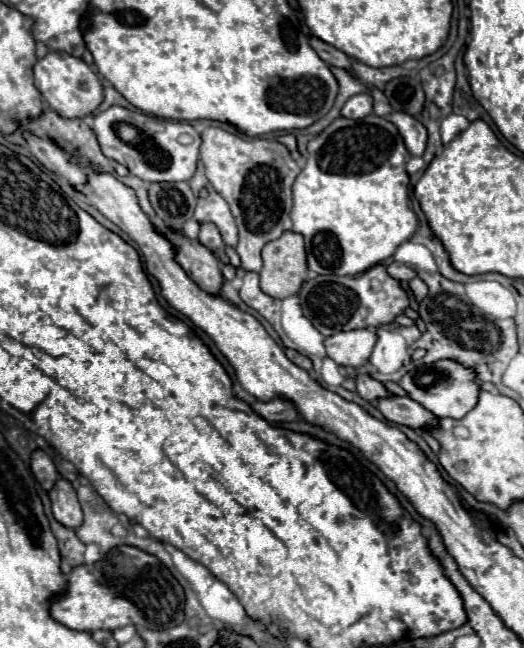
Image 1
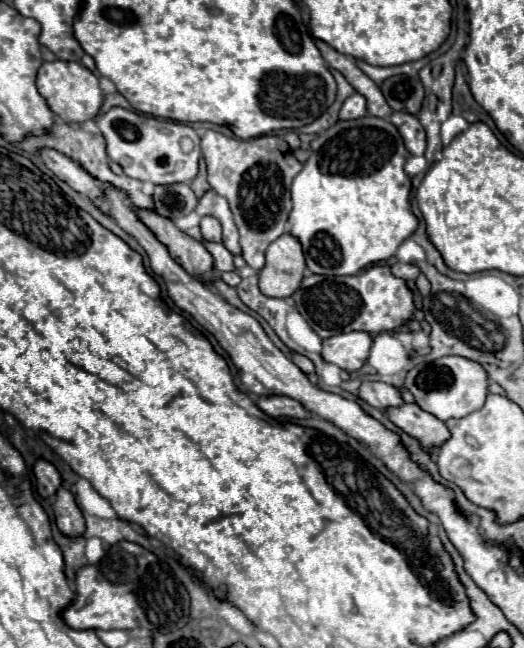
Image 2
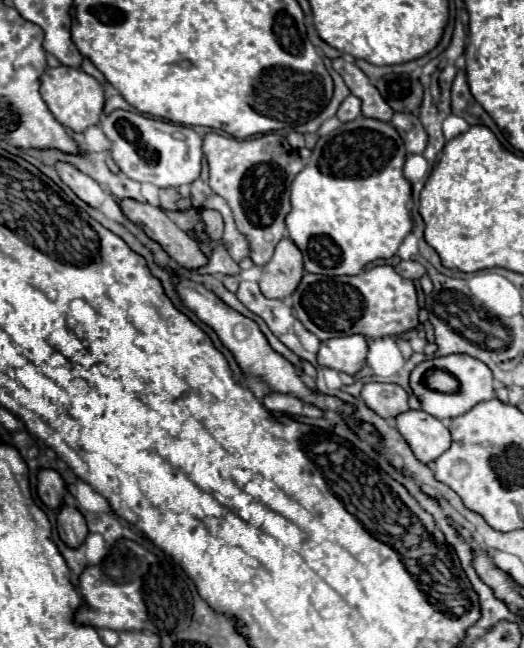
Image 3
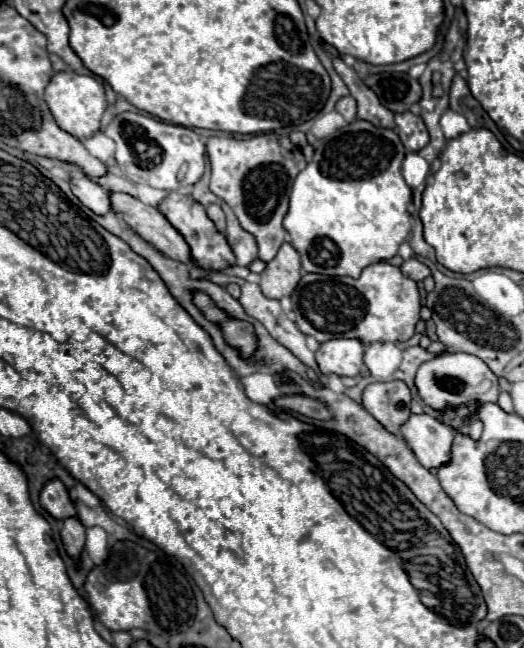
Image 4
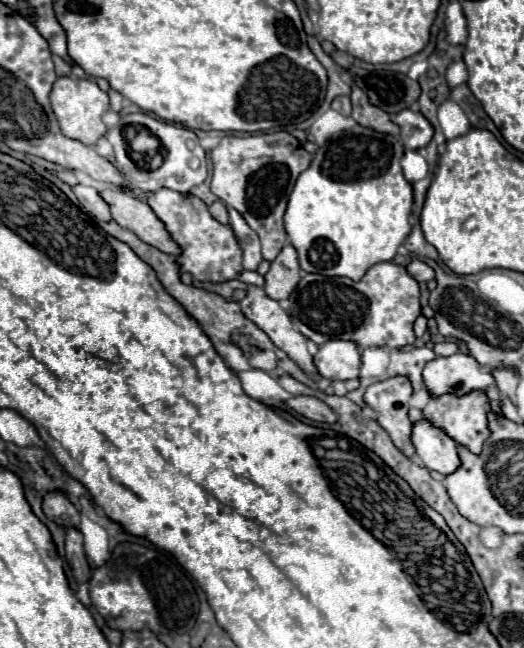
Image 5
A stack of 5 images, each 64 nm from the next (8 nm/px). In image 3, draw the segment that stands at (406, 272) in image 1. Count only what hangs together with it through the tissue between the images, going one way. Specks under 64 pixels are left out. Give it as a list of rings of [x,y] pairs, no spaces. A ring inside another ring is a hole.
[[[414,260],[400,262],[400,264],[396,266],[396,272],[398,272],[400,276],[408,278],[408,280],[418,280],[422,274],[426,274],[424,266],[422,266],[422,264],[418,264],[418,262],[414,262]]]

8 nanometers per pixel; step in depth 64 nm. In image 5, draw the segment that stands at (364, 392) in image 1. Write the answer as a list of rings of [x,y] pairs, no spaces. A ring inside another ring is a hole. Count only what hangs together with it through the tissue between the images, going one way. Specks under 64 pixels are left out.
[[[394,376],[366,388],[364,402],[378,412],[378,424],[390,434],[394,444],[412,456],[412,422],[408,418],[412,384],[406,376]]]

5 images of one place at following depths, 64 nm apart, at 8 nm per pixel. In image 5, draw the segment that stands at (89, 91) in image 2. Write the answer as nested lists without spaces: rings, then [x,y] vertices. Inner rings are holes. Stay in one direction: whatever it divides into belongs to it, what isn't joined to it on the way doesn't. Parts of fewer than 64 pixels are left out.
[[[72,76],[58,78],[50,90],[50,104],[52,104],[52,110],[58,118],[62,134],[68,138],[74,138],[74,140],[80,140],[82,144],[92,146],[108,130],[106,124],[102,122],[102,114],[110,108],[108,94],[104,90],[100,90],[98,84],[92,80],[78,80],[76,82]]]

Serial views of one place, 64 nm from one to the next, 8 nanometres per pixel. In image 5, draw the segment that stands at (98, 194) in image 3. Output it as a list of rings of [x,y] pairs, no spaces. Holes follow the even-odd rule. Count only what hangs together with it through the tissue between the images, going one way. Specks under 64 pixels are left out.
[[[76,184],[72,190],[74,190],[76,198],[80,200],[80,204],[84,206],[84,210],[90,212],[96,220],[100,220],[100,222],[108,222],[108,220],[110,220],[110,208],[108,208],[108,204],[102,200],[98,188]]]

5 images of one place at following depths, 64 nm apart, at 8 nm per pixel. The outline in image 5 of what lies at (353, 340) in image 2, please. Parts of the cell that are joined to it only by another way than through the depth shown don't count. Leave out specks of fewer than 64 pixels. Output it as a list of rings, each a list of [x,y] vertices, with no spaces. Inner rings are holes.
[[[328,340],[318,348],[314,364],[318,372],[328,380],[358,378],[360,348],[350,340]]]

